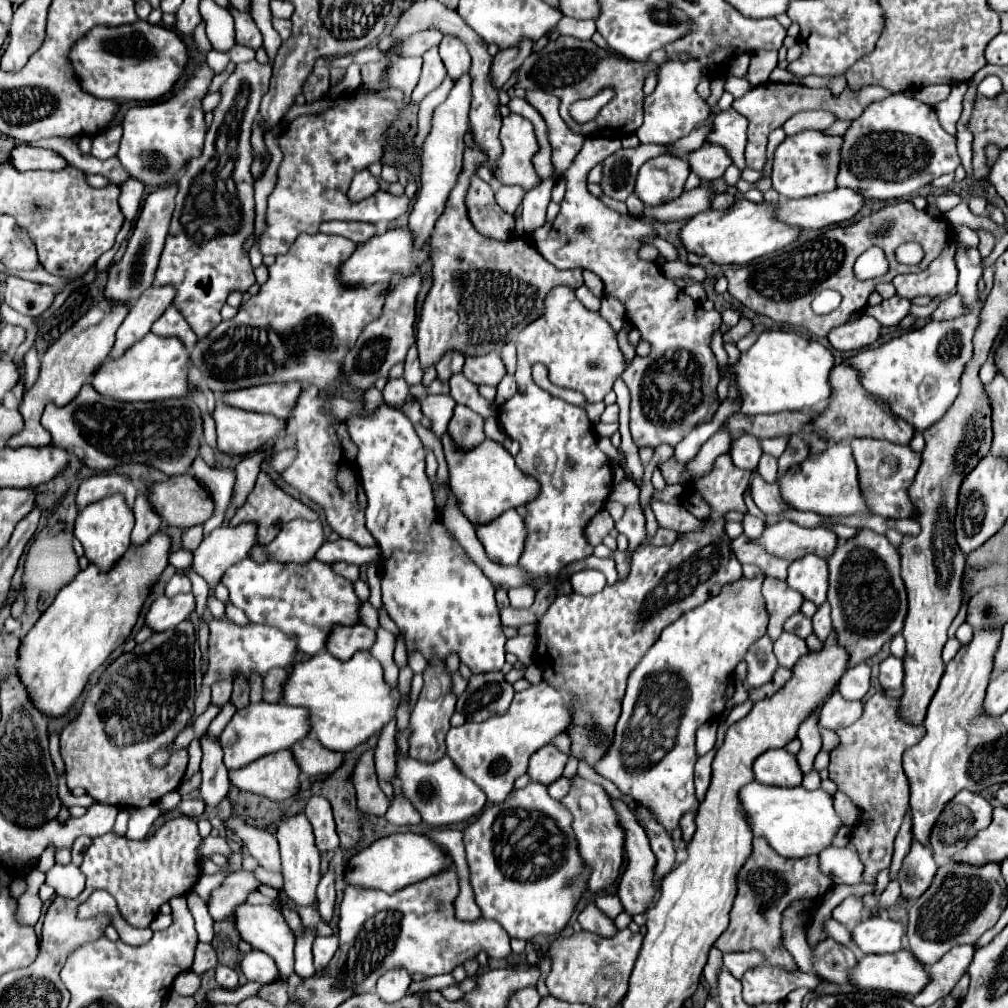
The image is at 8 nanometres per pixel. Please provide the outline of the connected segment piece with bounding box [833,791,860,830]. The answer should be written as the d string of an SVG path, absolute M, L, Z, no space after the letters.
M839 791L834 794L833 804L845 827L852 830L853 826L857 824L860 815L857 806L849 799L849 797L847 797L847 795Z

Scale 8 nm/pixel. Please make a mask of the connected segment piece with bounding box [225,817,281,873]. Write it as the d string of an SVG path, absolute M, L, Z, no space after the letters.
M239 817L225 819L225 827L243 839L247 851L259 861L259 865L265 871L281 873L281 859L279 859L279 847L277 847L275 835L265 833L257 827L245 825L243 819L239 819Z

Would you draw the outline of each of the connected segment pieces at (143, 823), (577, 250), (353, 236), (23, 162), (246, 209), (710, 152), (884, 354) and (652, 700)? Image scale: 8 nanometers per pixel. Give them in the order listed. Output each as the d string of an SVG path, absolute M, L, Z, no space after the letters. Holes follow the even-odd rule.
M149 805L145 809L137 809L131 819L129 819L129 829L127 829L127 839L133 839L133 841L141 841L147 837L149 829L153 827L155 819L159 817L159 809L157 805Z
M517 97L511 99L509 109L529 119L535 127L541 147L539 155L535 155L535 169L539 175L543 179L565 181L567 185L559 215L535 229L531 235L533 243L539 253L559 269L581 267L593 271L603 279L605 295L623 303L627 321L637 327L641 339L651 345L651 353L647 357L635 357L623 373L623 381L631 391L629 427L633 441L637 447L657 449L661 443L675 447L691 433L691 429L701 423L709 423L721 405L717 397L719 365L709 349L711 331L721 327L721 313L715 309L705 311L697 301L677 289L671 279L665 279L657 263L641 261L637 257L641 247L639 237L655 233L651 223L639 223L639 219L631 215L619 215L587 191L589 171L621 149L621 141L617 137L587 137L571 167L557 171L551 159L553 151L547 137L547 125L539 111L535 111L535 107L531 107L525 99ZM581 227L585 227L585 231L579 231Z
M329 221L321 225L321 231L329 235L347 237L353 243L365 243L377 233L377 227L371 223L361 223L361 221Z
M25 143L23 145L17 145L11 151L11 163L15 163L15 167L19 167L19 171L29 171L29 169L61 171L61 169L65 169L69 165L55 151L31 147L31 145L25 145Z
M247 61L239 63L227 83L223 85L223 99L219 107L215 109L213 123L205 137L203 155L199 159L193 159L187 163L183 173L177 179L177 199L175 199L175 211L167 235L167 243L155 273L153 285L173 285L177 289L177 295L173 299L173 305L183 313L185 321L193 329L197 337L207 335L215 325L221 323L221 307L225 305L229 293L233 291L247 291L255 283L253 267L249 261L249 253L243 249L247 237L253 235L253 219L255 219L255 201L253 201L253 179L249 173L251 165L251 123L259 113L261 97L267 93L271 81L271 65Z
M703 143L697 151L687 155L687 161L691 169L701 175L703 181L713 181L725 173L729 165L733 165L733 159L729 157L727 149L715 143Z
M975 247L963 249L955 255L955 261L959 269L957 293L963 297L963 303L971 309L965 317L939 321L939 323L927 323L921 329L913 329L875 349L871 347L871 349L859 351L857 355L847 357L843 361L845 365L853 367L859 373L861 385L865 387L867 393L887 403L895 417L907 421L919 433L923 433L933 423L937 423L945 415L947 407L953 403L955 395L959 393L959 375L963 373L967 359L971 359L971 337L979 323L981 301L979 301L977 281L981 279L981 273L983 273L979 251ZM951 335L957 337L959 351L957 355L951 355L945 359L941 357L939 347L943 345L943 341L949 341Z
M743 577L723 587L717 597L681 615L661 633L631 671L613 743L593 765L601 777L613 781L621 793L631 795L655 815L667 831L677 829L685 813L697 813L699 809L693 787L695 731L715 715L721 715L725 687L735 665L743 659L747 647L767 631L769 617L759 591L761 581L763 577ZM635 709L647 709L657 723L643 723L633 731L629 721Z

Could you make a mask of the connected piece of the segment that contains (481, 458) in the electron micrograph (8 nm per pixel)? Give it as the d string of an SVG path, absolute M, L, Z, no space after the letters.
M449 433L441 437L445 459L449 465L449 487L455 495L459 509L471 523L487 523L499 517L503 511L525 505L527 501L535 499L537 483L531 477L523 477L521 471L515 467L513 457L503 449L501 443L493 439L485 439L477 447L465 451L461 449Z

